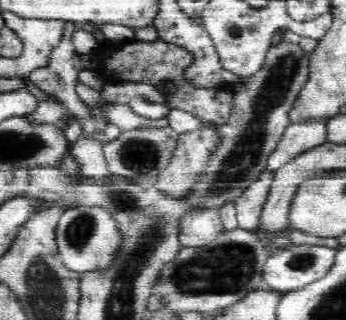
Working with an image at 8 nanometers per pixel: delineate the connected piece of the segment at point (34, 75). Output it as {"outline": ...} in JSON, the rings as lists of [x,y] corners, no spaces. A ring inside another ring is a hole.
{"outline":[[[67,22],[64,27],[64,32],[58,46],[49,55],[49,63],[47,66],[35,69],[28,76],[27,79],[37,85],[39,89],[50,93],[52,96],[57,97],[65,104],[69,113],[76,115],[82,127],[82,135],[91,137],[97,135],[101,129],[105,129],[109,125],[109,120],[100,119],[95,116],[95,112],[91,110],[75,93],[75,83],[78,81],[77,74],[79,71],[79,64],[81,63],[81,54],[76,50],[73,43],[73,33],[79,26],[75,22]]]}

